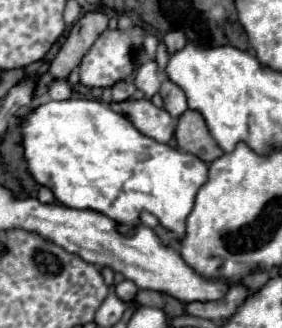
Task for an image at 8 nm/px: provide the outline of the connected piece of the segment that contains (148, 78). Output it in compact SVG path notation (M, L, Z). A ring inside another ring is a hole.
M145 59L137 71L135 71L135 79L133 79L135 87L139 91L143 91L145 99L151 99L157 91L159 91L159 85L163 83L163 75L159 75L159 69L157 69L157 63L153 59Z

